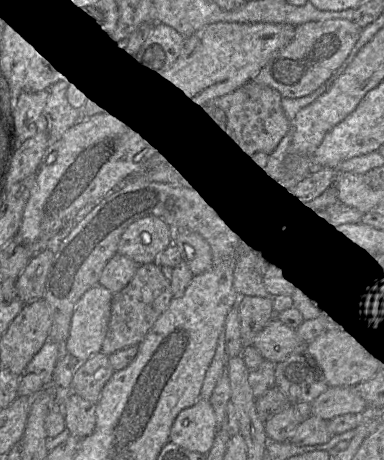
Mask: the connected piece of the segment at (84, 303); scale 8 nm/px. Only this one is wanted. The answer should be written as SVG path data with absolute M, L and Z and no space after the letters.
M97 283L74 307L66 350L79 362L101 351L111 315L112 292Z

